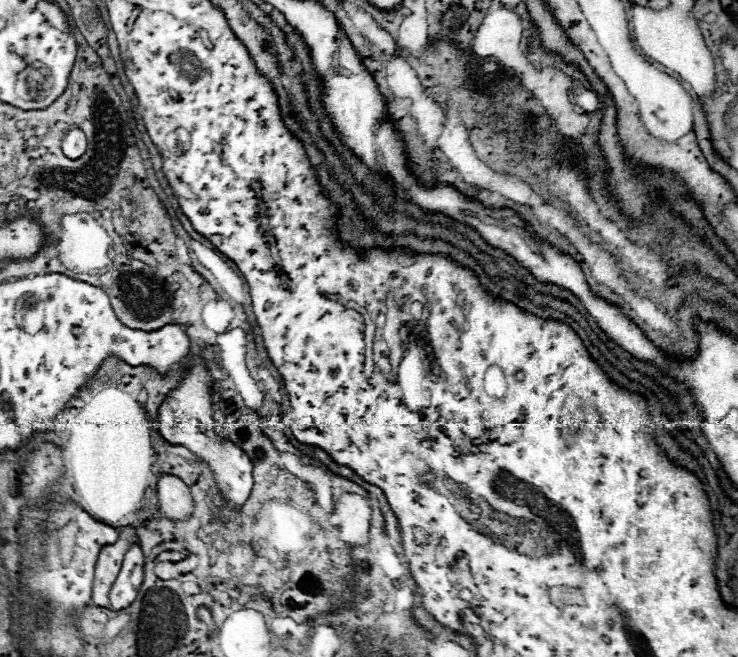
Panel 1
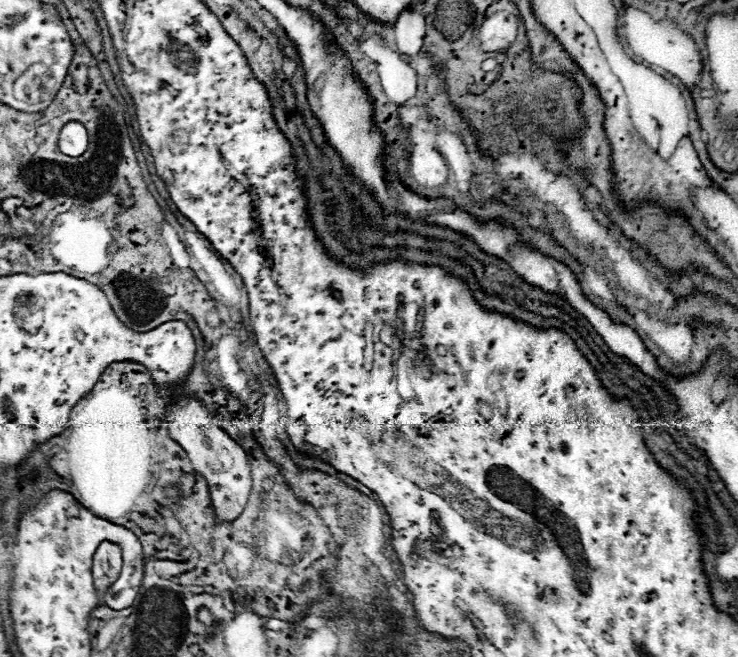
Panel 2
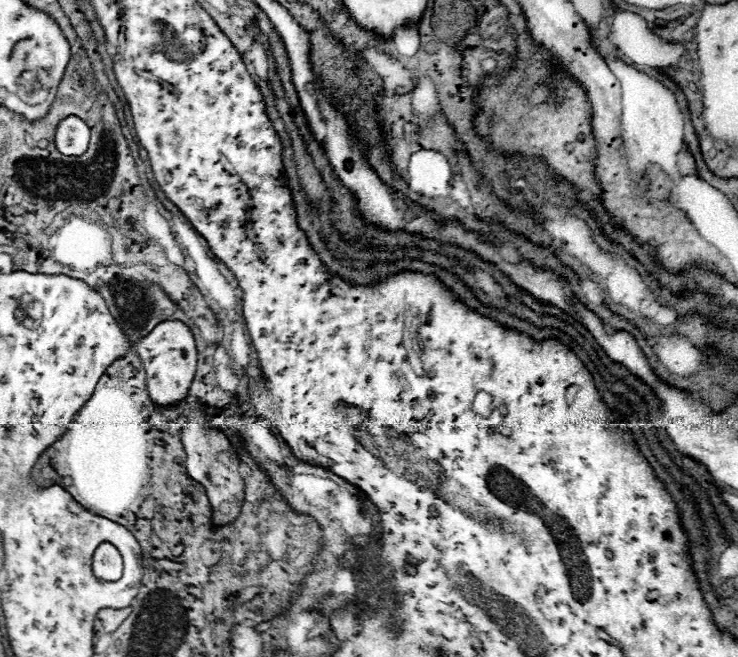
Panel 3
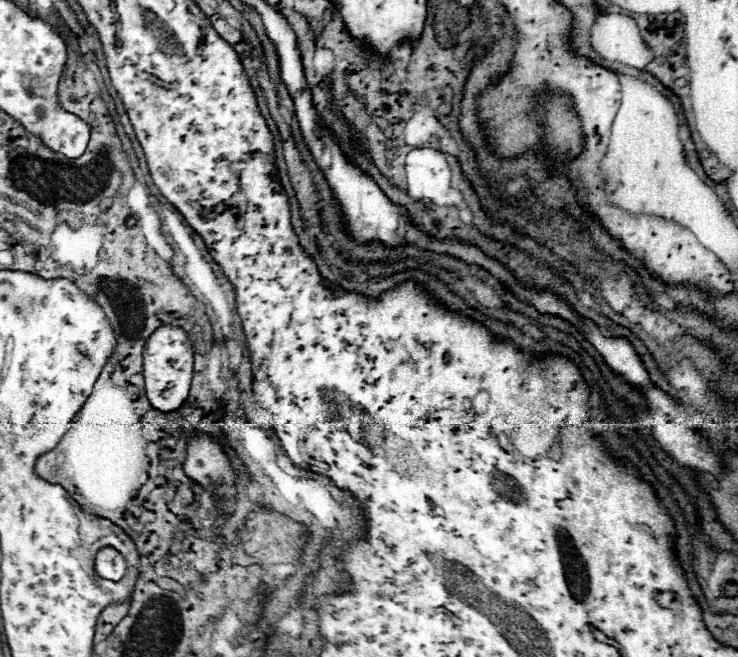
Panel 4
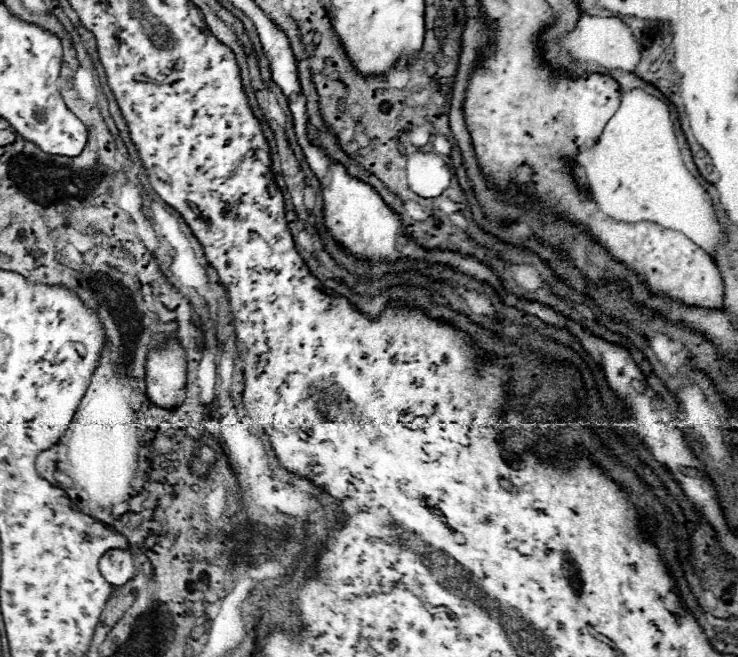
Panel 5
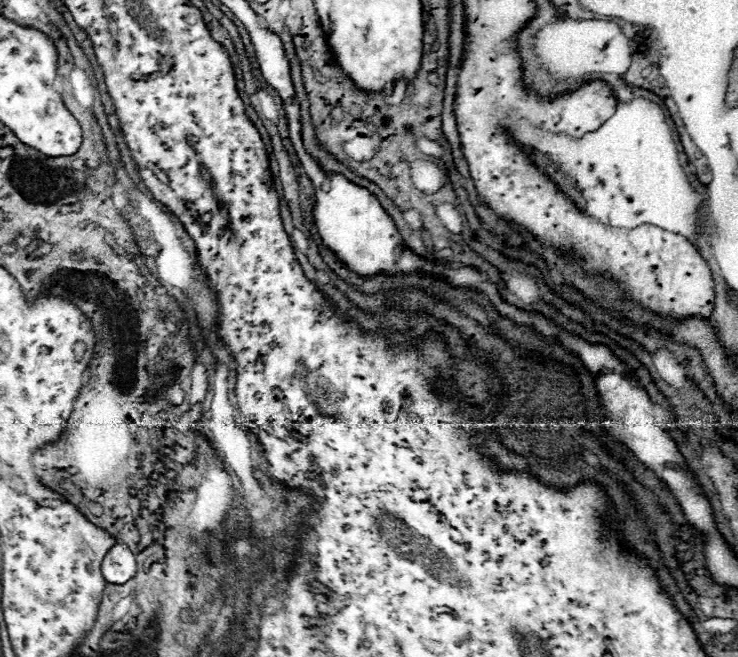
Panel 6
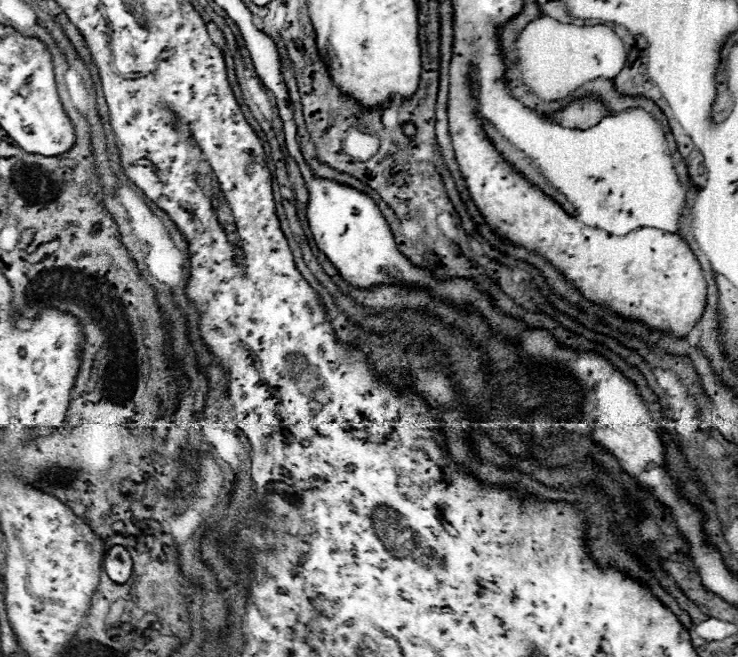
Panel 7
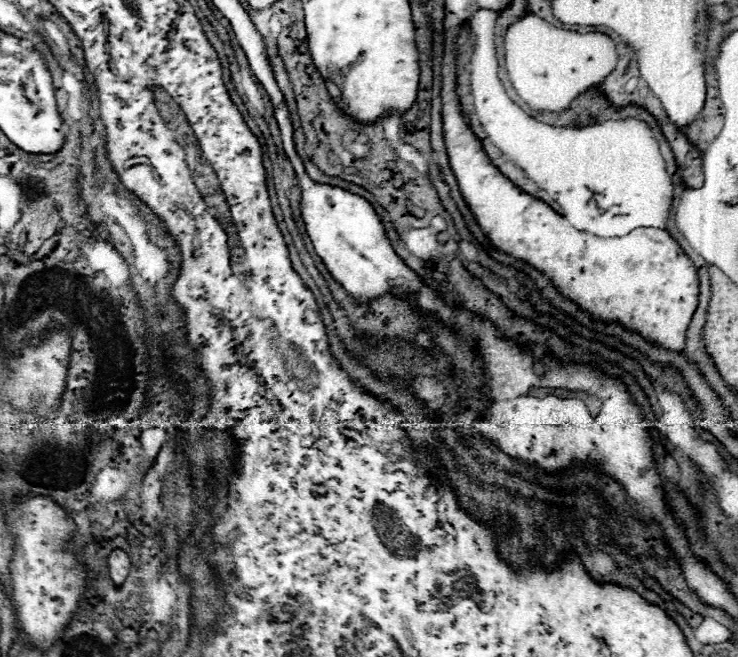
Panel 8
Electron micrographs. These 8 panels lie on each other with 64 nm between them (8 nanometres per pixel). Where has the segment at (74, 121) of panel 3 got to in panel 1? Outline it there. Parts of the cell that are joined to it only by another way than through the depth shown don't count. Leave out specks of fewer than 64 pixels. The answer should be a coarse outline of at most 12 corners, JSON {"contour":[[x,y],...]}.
{"contour":[[80,128],[69,131],[62,140],[68,158],[80,158],[88,140]]}

